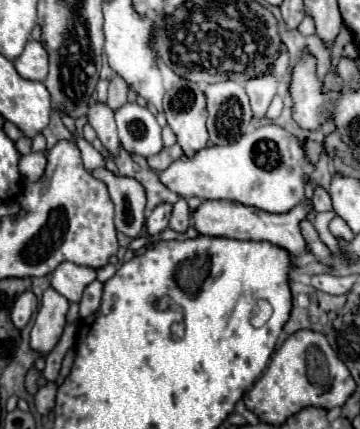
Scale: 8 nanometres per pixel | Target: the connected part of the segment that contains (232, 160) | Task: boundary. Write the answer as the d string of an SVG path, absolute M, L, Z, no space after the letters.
M270 123L242 135L232 147L206 147L192 159L182 155L160 173L160 181L186 199L228 199L268 213L288 213L304 199L304 177L310 177L312 171L314 163L308 161L302 143L282 127Z

